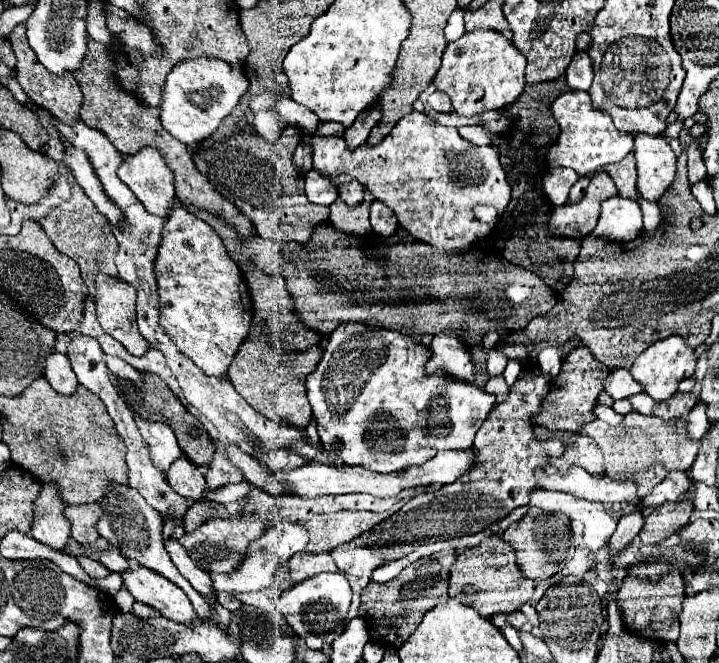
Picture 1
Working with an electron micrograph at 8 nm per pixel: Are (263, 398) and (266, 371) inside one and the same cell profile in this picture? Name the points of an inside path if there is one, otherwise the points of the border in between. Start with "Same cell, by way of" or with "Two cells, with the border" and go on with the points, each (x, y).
Same cell, by way of (257, 386)

